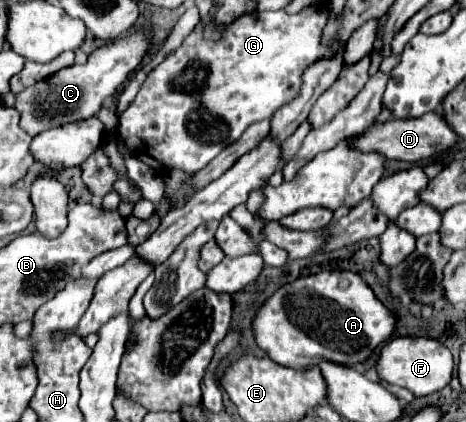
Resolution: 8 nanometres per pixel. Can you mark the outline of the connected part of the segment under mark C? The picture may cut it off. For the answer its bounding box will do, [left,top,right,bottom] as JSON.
[16,27,152,137]

